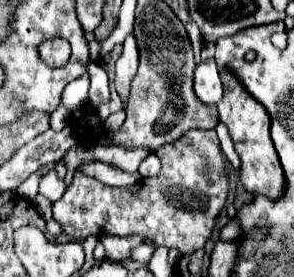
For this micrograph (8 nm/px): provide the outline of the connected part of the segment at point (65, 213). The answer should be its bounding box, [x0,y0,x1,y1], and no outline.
[52,130,228,254]

